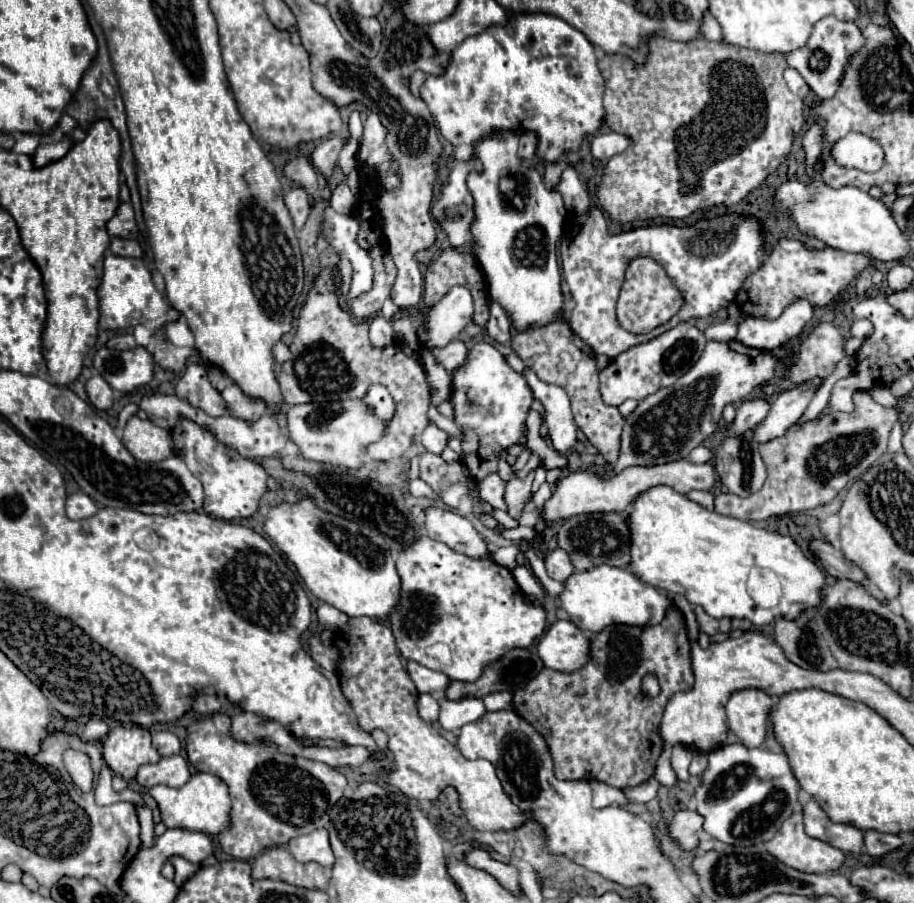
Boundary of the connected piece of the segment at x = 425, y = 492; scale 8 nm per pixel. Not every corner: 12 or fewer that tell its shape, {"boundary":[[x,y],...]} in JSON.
{"boundary":[[420,478],[410,480],[412,496],[438,498]]}

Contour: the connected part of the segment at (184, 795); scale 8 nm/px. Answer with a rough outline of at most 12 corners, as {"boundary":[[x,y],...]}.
{"boundary":[[198,772],[154,786],[162,822],[218,836],[232,828],[226,782]]}

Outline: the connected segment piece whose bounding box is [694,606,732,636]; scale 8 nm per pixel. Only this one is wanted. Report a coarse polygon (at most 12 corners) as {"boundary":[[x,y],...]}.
{"boundary":[[700,606],[694,608],[700,632],[710,636],[730,632],[730,618],[710,618]]}

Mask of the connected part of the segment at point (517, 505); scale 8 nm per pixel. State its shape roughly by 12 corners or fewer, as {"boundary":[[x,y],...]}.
{"boundary":[[534,476],[508,482],[504,500],[518,518],[532,496]]}

